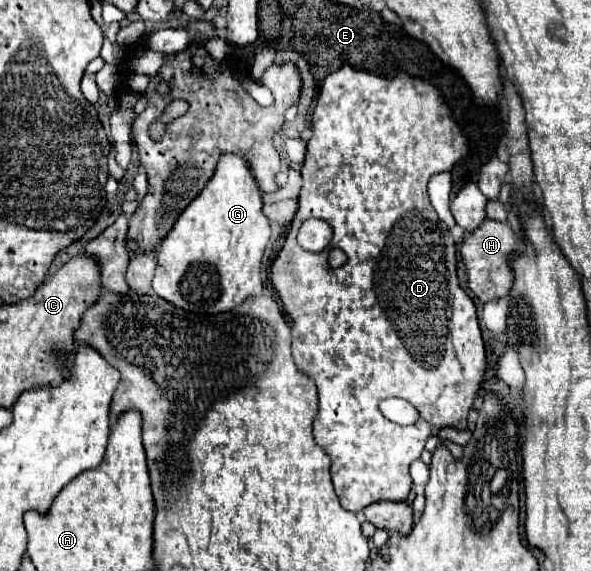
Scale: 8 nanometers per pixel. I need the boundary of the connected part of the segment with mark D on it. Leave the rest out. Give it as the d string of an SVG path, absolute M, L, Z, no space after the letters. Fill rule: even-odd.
M341 66L339 70L331 72L319 92L315 110L313 110L313 136L311 136L311 144L307 142L307 156L301 168L301 176L303 176L303 188L299 194L299 208L295 212L295 218L291 222L289 234L281 246L281 254L275 258L273 266L271 266L271 282L273 288L283 304L285 314L291 318L291 334L293 334L293 360L297 364L297 368L307 374L309 378L313 378L315 386L317 386L319 399L319 414L313 422L313 438L315 442L329 454L331 458L331 476L333 476L333 486L335 492L341 500L341 506L349 512L361 512L365 506L379 502L379 500L405 500L409 496L411 490L411 476L409 476L409 464L413 460L417 460L425 448L425 440L431 434L437 434L439 428L443 426L455 426L455 428L465 428L467 426L467 414L473 406L473 396L477 394L481 380L483 380L483 372L485 372L485 346L483 346L483 338L481 338L481 330L479 330L479 322L477 322L477 308L473 304L473 300L469 298L469 294L459 286L457 280L457 252L455 252L455 242L451 232L447 230L447 226L439 220L435 208L431 206L429 200L429 192L427 192L427 184L429 178L437 172L445 172L451 170L463 156L467 156L469 152L469 140L463 134L463 128L453 120L449 104L445 102L445 98L441 98L441 92L431 86L429 82L421 80L421 78L413 78L403 70L397 70L395 76L385 78L367 70L353 70L351 66ZM307 218L321 218L327 220L333 228L333 240L331 244L323 250L323 252L307 252L301 246L295 246L295 236L297 236L297 228L301 226L303 220ZM333 248L339 248L347 254L347 262L339 268L331 268L329 266L329 252ZM385 398L403 398L409 400L417 412L419 412L419 420L423 420L425 424L413 424L413 426L399 426L391 420L387 420L381 412L379 412L379 402Z

